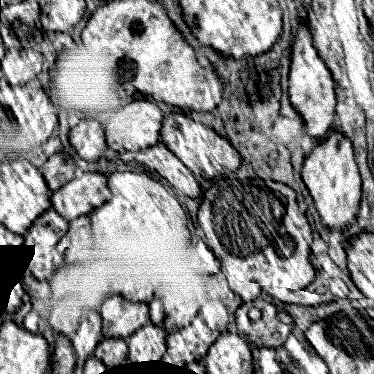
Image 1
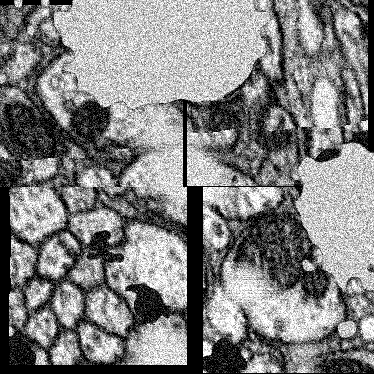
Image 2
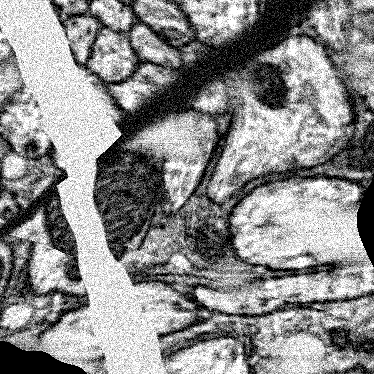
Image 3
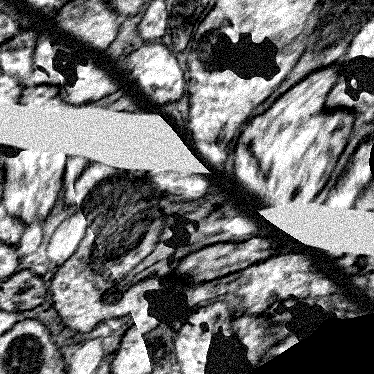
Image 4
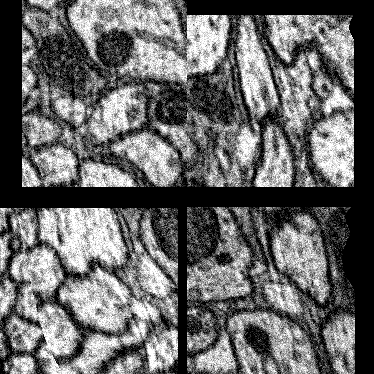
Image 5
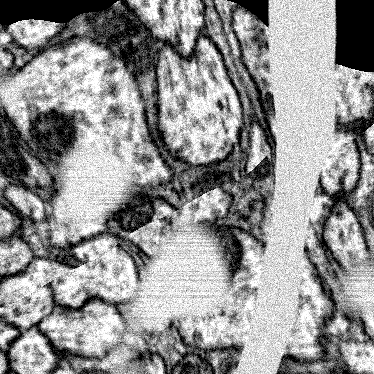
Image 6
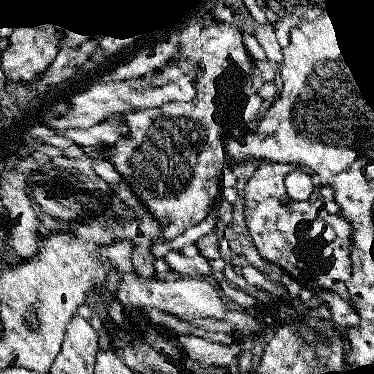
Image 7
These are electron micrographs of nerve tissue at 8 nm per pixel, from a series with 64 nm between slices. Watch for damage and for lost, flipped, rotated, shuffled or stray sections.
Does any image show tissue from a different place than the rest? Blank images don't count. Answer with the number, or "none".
7

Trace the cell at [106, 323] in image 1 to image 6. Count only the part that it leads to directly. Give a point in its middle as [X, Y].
[0, 336]

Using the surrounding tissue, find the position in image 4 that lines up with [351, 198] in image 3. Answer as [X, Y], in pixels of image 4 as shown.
[330, 79]

